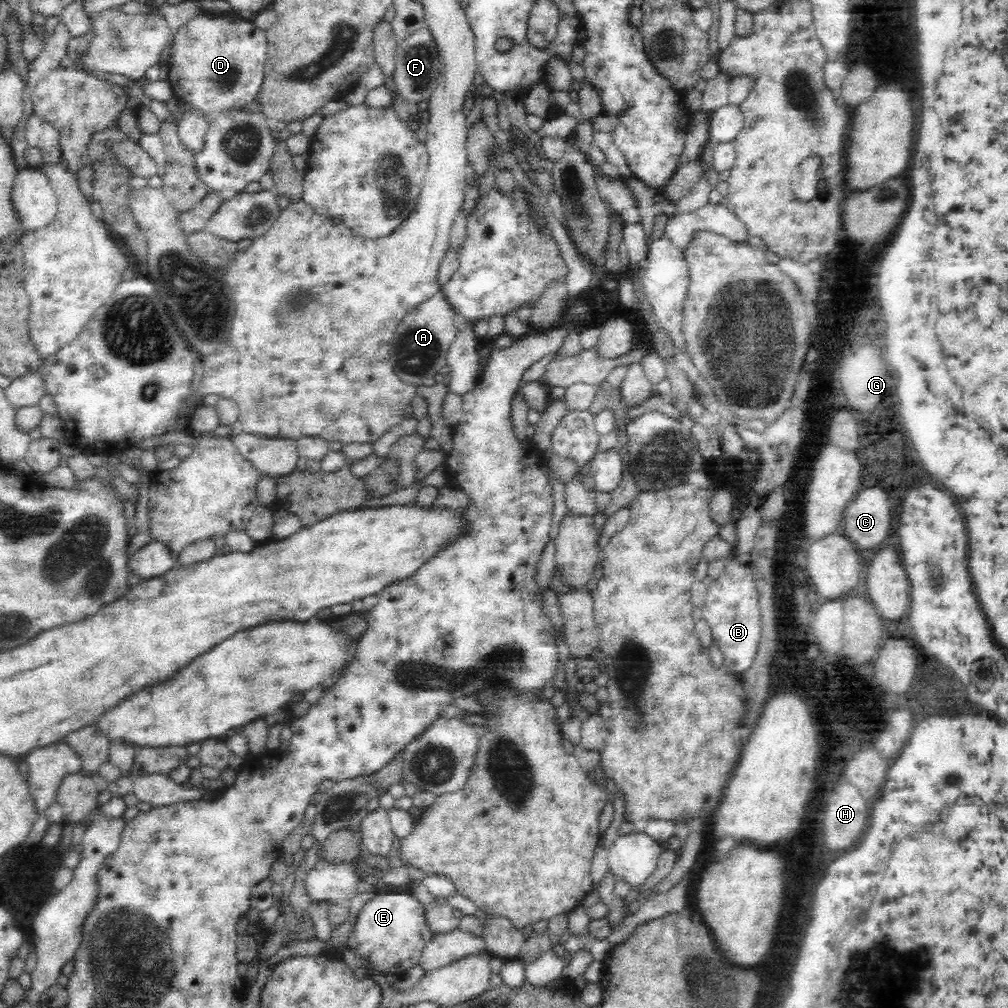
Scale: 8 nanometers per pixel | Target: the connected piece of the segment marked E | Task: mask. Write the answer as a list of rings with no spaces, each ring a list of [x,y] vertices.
[[[374,892],[356,916],[352,916],[352,926],[345,948],[354,950],[368,966],[383,975],[401,977],[409,968],[419,964],[426,945],[432,940],[433,932],[425,919],[425,906],[407,892]]]

